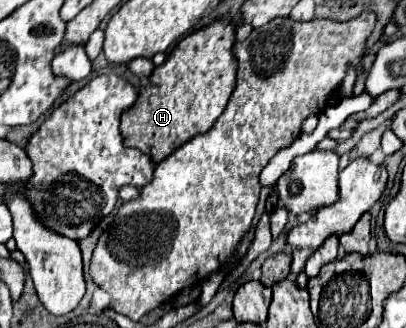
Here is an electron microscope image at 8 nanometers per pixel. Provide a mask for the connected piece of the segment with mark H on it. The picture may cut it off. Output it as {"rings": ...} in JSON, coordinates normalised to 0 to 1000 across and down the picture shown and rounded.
{"rings":[[[559,55],[525,61],[515,79],[456,110],[406,195],[377,213],[367,256],[342,268],[342,299],[328,329],[308,335],[298,360],[308,439],[397,494],[466,421],[505,409],[549,348],[579,268],[584,177],[574,171],[574,140],[579,73]]]}

